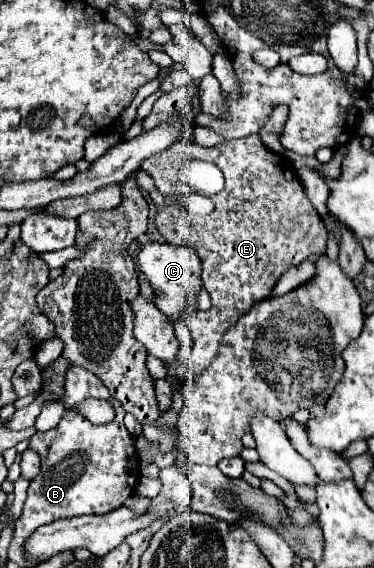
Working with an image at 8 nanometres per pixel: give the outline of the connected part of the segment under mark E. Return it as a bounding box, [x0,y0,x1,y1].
[141,134,327,368]

